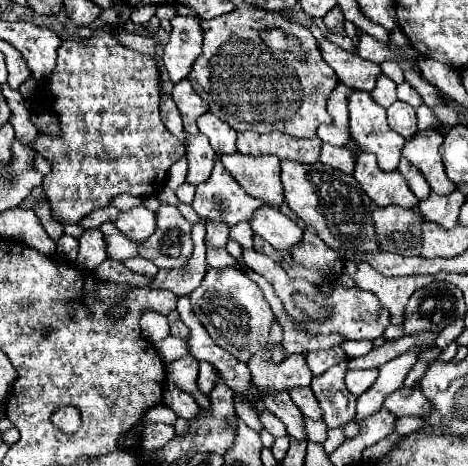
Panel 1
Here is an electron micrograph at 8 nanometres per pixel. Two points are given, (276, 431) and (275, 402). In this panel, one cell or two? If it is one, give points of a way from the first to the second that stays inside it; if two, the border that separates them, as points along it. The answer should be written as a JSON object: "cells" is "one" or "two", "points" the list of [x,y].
{"cells":"two","points":[[262,408],[264,410],[269,410],[271,413],[273,413],[273,415],[275,415],[275,417],[281,419],[281,421],[285,424],[287,435]]}

